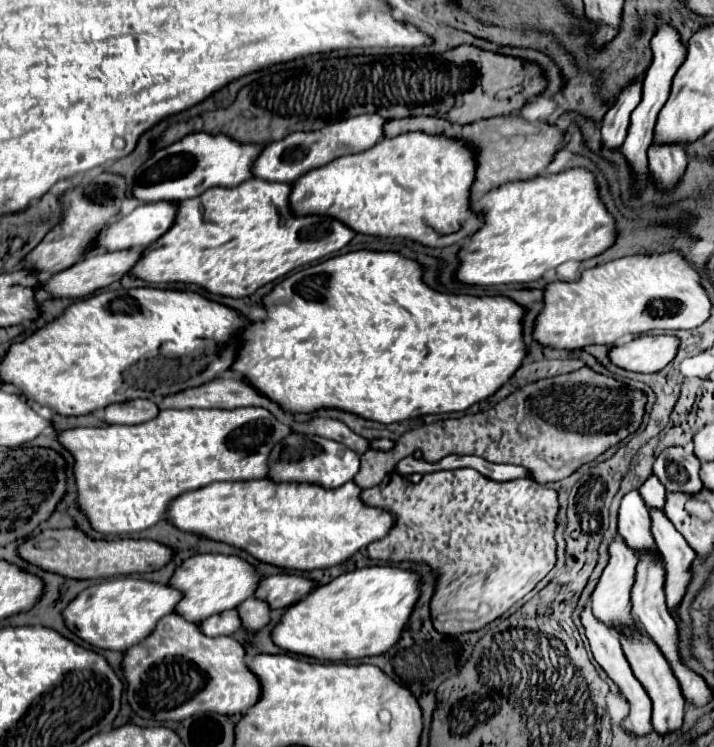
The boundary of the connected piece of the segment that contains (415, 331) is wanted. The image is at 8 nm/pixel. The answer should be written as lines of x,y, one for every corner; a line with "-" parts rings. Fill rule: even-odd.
358,250
340,254
334,258
328,258
316,266
302,268
290,276
286,276
282,282
274,286
270,294
264,296
264,310
266,318
250,322
242,328
238,334
240,338
240,350
234,360
232,372
242,374
250,386
254,386
262,396
268,400
274,400
286,414
312,414
320,408
334,408
344,410
350,414
356,414
364,420
374,420
380,424
394,424
404,422
410,418
420,418
426,414
444,414
444,412
464,412
472,404
486,400
492,396
504,382
510,380
510,376
520,368
526,346
522,342
522,316
524,308
518,306
514,300
504,296
464,296
464,294
442,294
432,288
428,288
422,282
422,268
418,262
408,260
396,252
370,252
370,250

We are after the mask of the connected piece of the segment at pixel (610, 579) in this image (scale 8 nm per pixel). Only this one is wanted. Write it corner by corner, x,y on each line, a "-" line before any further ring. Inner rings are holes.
622,536
610,542
608,554
610,560
592,594
592,610
606,624
610,624
610,618
632,618
630,586
634,584
634,566
638,564
638,556

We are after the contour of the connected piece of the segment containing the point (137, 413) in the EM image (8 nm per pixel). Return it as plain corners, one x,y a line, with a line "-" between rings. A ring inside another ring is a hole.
150,400
120,402
104,408
104,422
106,424
142,424
146,420
152,420
156,414
158,414
158,406

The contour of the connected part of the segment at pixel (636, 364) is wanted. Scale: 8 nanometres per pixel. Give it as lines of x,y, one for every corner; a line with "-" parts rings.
642,336
628,344
612,346
608,358
614,366
630,372
658,372
672,362
678,350
674,336

